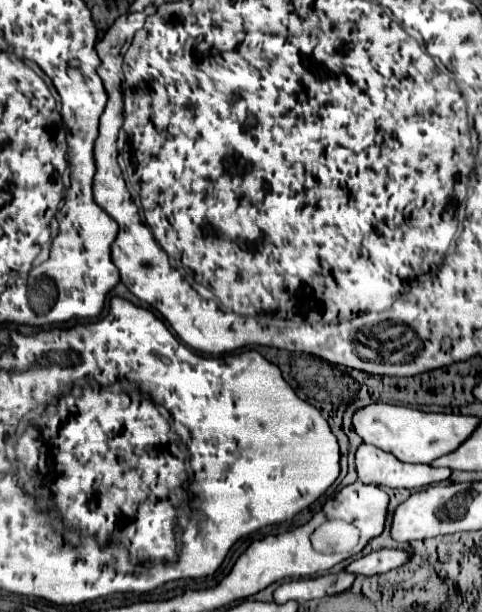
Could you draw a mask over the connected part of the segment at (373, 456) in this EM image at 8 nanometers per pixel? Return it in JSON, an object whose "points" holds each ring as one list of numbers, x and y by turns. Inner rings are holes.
{"points":[[360,445,356,451,356,471,362,483,376,483,392,489,420,489,452,475,448,467,432,467,422,463,404,463,394,455,380,451,376,445]]}

